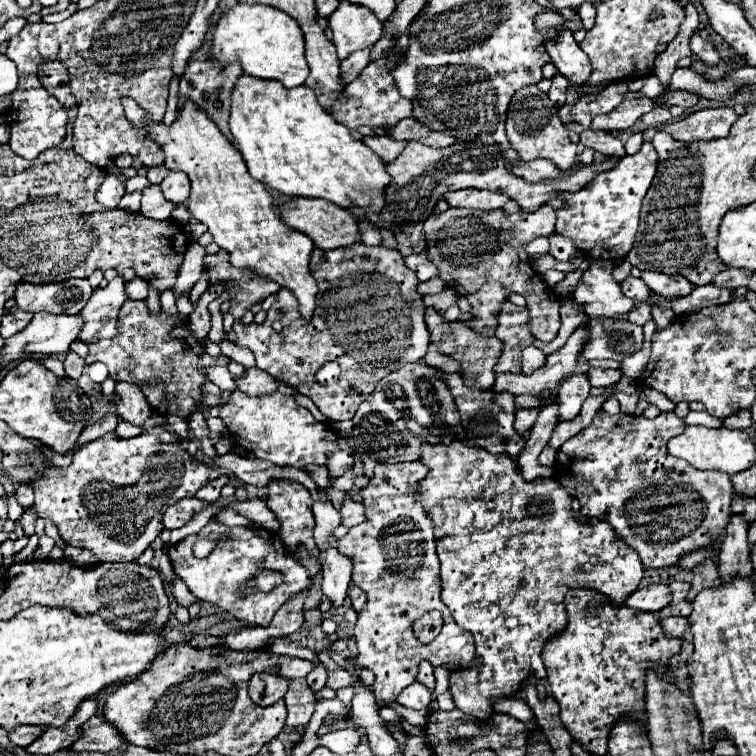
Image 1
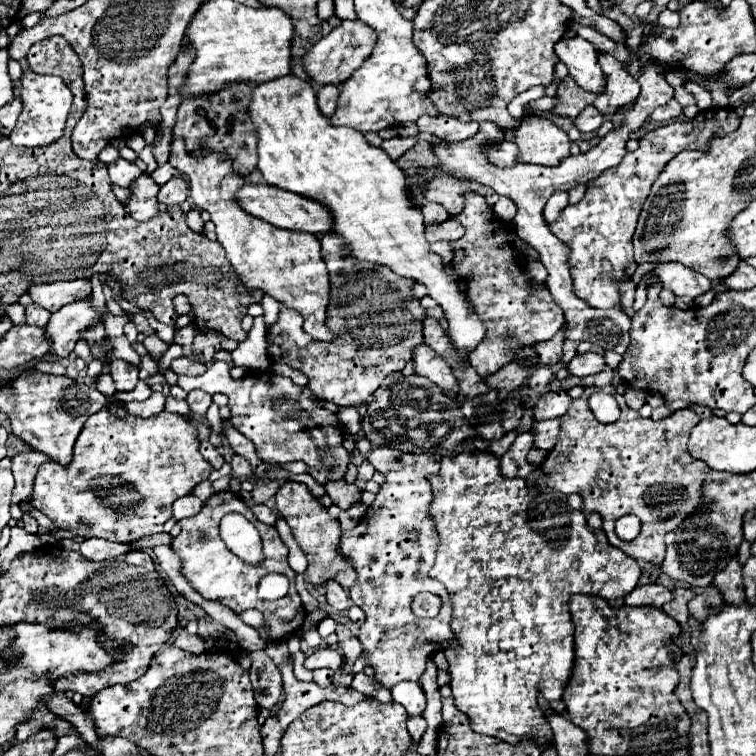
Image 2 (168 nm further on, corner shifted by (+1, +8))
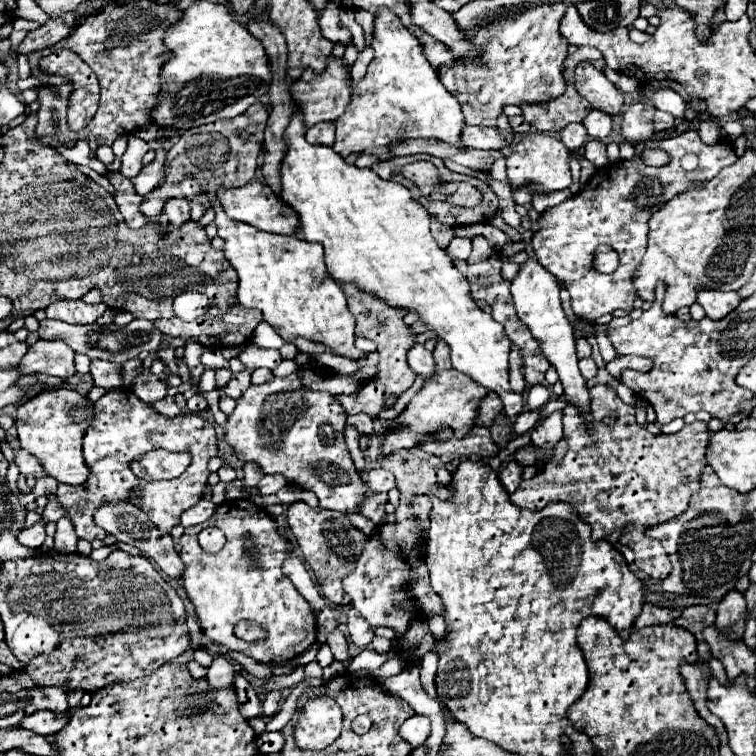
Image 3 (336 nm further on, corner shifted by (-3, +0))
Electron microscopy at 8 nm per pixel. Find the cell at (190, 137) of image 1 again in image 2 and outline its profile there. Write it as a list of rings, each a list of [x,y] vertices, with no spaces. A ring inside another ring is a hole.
[[[180,139],[170,141],[170,165],[174,165],[182,175],[188,177],[190,181],[190,197],[194,201],[194,205],[200,211],[208,211],[212,217],[212,223],[216,225],[216,235],[218,241],[222,243],[222,247],[226,249],[226,257],[232,263],[234,271],[238,273],[240,281],[250,287],[250,289],[262,289],[266,295],[272,295],[276,301],[286,303],[286,307],[296,309],[302,317],[304,317],[304,329],[310,337],[318,339],[318,341],[332,341],[334,335],[324,327],[324,319],[326,319],[326,307],[328,307],[328,271],[326,271],[326,263],[320,257],[320,241],[316,235],[312,233],[294,233],[294,231],[286,231],[286,229],[278,229],[254,215],[248,215],[238,199],[236,193],[238,189],[244,185],[244,177],[238,175],[232,167],[232,159],[226,153],[218,153],[218,151],[206,151],[202,157],[196,157],[194,153],[186,151],[186,143],[182,143]]]

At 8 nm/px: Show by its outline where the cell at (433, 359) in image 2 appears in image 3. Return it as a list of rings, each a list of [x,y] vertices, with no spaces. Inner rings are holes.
[[[414,345],[408,351],[408,365],[422,377],[428,379],[434,375],[434,357],[424,345]]]

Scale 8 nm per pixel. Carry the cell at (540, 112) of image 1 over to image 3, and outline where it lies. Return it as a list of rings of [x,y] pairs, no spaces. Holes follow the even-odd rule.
[[[534,132],[525,136],[514,145],[512,153],[506,159],[508,165],[508,183],[512,187],[534,187],[534,191],[548,195],[560,189],[568,189],[570,185],[570,155],[564,143],[548,133]]]

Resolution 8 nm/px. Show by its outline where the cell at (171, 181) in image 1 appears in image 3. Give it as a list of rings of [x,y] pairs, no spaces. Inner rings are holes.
[[[170,199],[164,205],[164,213],[174,227],[180,227],[182,223],[190,221],[190,203],[186,199]]]

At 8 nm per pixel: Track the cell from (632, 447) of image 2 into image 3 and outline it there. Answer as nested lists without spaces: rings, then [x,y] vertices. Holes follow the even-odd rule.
[[[596,385],[590,389],[592,405],[590,415],[594,417],[592,429],[586,429],[584,417],[578,413],[578,407],[568,405],[564,407],[564,439],[568,441],[568,453],[558,463],[546,463],[544,469],[518,485],[518,489],[510,495],[510,501],[518,507],[526,507],[530,511],[544,509],[550,501],[558,503],[570,503],[572,509],[578,513],[578,517],[592,527],[592,539],[600,541],[606,539],[610,533],[618,529],[626,529],[626,533],[618,539],[622,545],[630,547],[636,555],[636,567],[644,571],[652,579],[666,579],[670,573],[670,561],[664,551],[664,547],[646,535],[648,527],[654,527],[658,523],[664,523],[672,517],[678,517],[682,511],[688,509],[690,497],[700,489],[700,473],[708,465],[706,463],[706,447],[708,447],[708,425],[702,421],[694,421],[692,425],[684,425],[674,435],[652,435],[648,429],[642,429],[636,423],[636,409],[628,403],[624,403],[616,391],[610,385]],[[598,415],[612,415],[612,423],[602,423]]]

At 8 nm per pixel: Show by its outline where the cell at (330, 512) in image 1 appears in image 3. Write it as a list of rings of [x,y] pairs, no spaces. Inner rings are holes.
[[[354,609],[348,611],[346,625],[348,625],[350,639],[352,639],[354,645],[366,647],[368,643],[372,643],[372,639],[374,639],[374,627],[362,615],[358,615],[358,611],[354,611]]]

